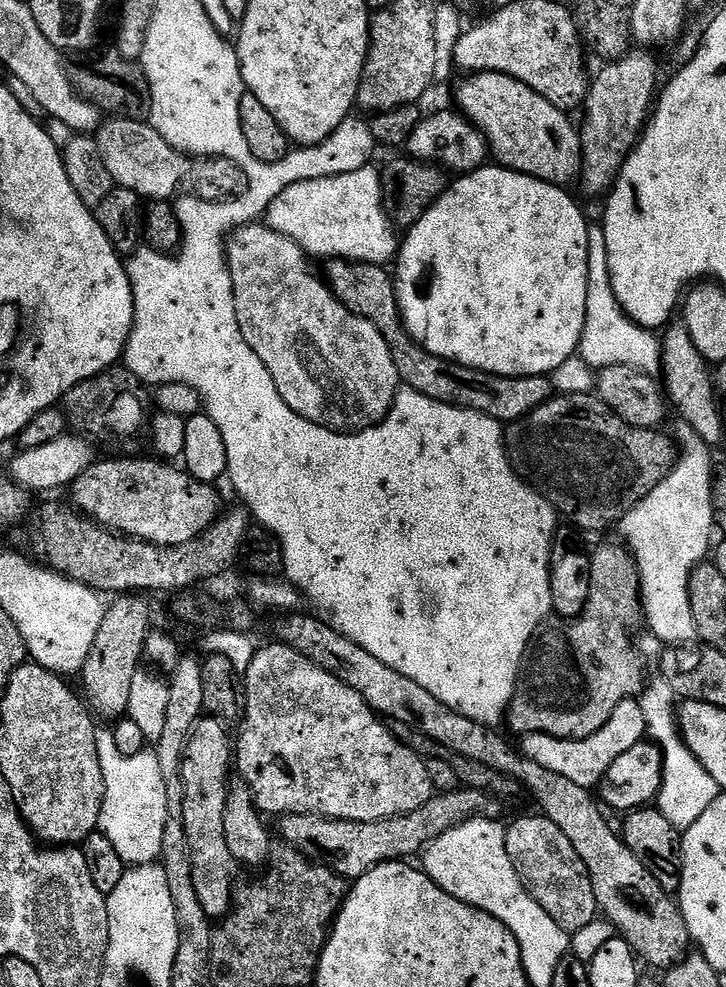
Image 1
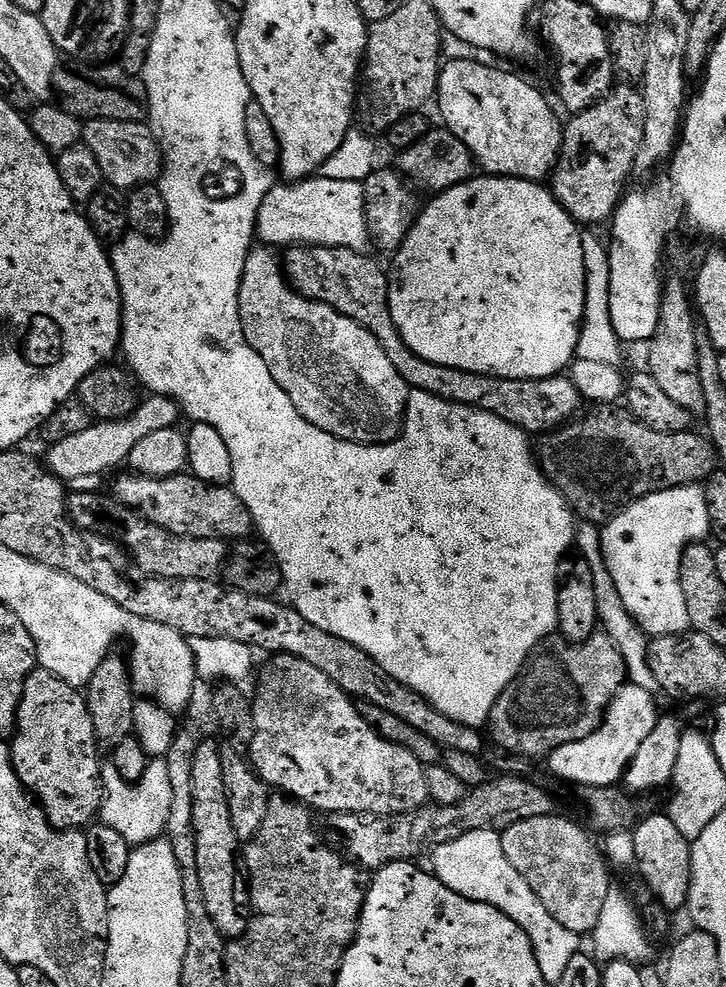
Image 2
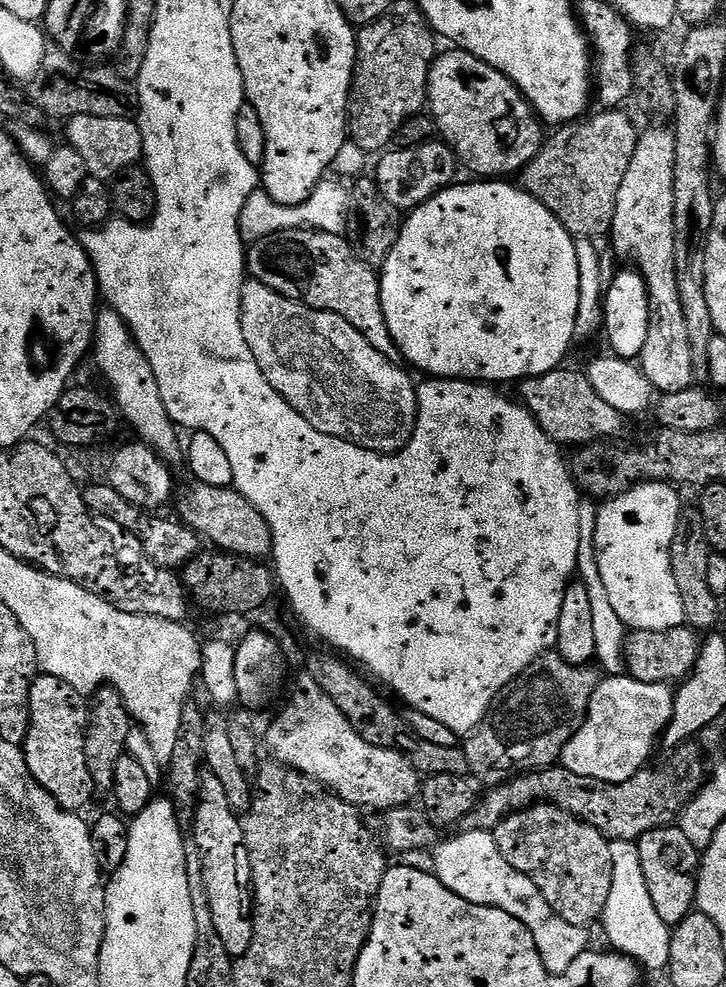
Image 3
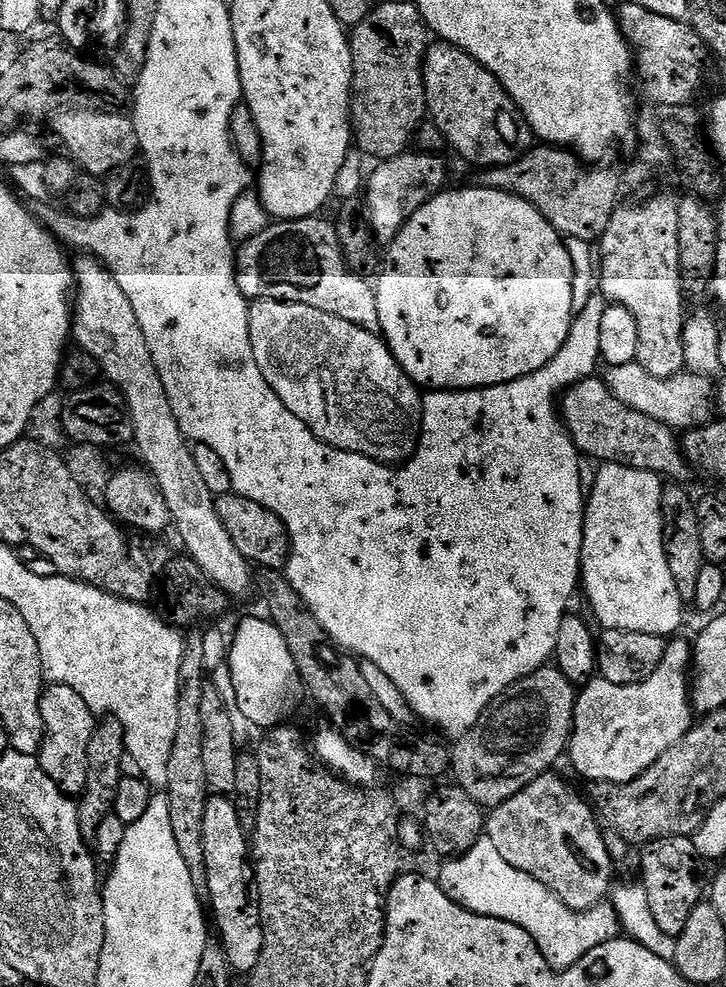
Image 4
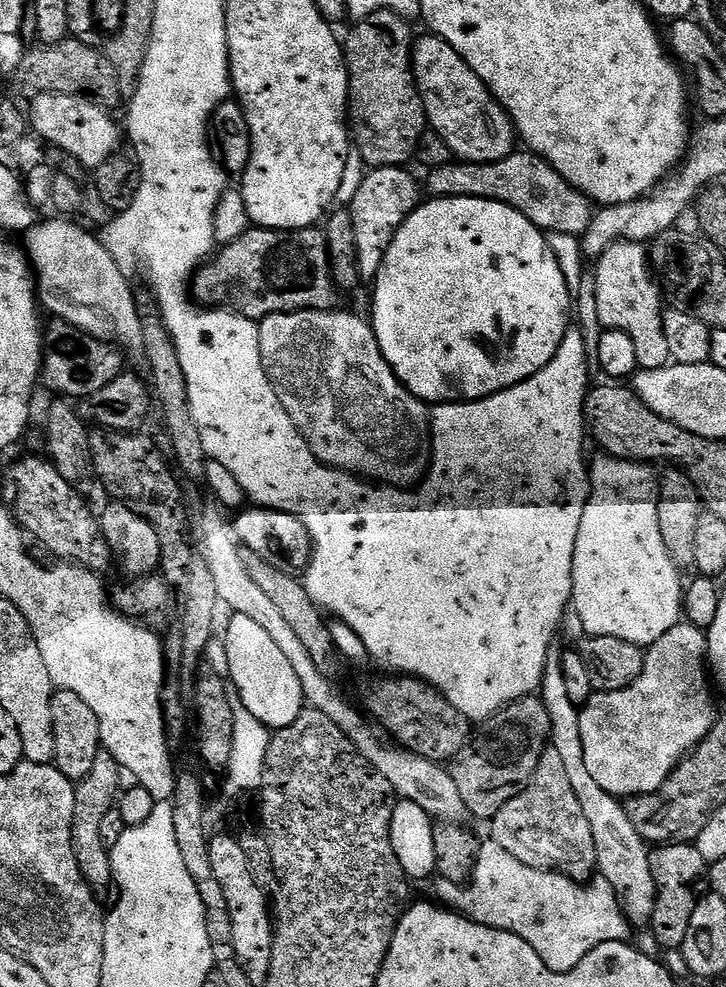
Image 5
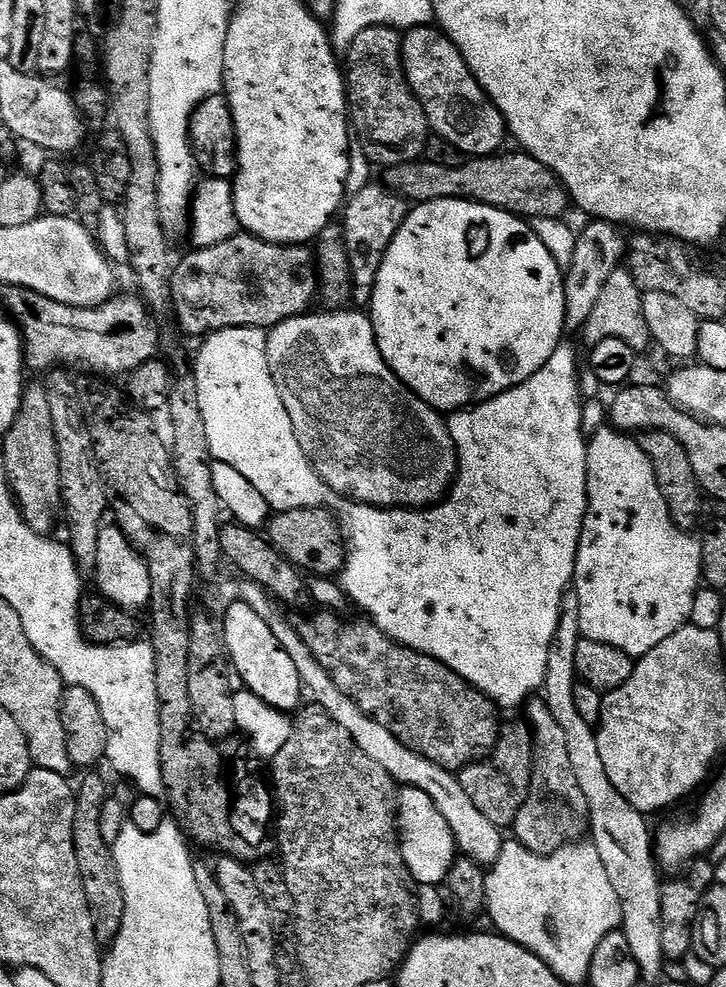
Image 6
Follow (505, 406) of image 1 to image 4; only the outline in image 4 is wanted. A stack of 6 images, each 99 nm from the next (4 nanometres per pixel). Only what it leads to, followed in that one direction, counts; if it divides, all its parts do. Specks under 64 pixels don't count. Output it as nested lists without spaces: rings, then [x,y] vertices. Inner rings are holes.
[[[319,215],[307,216],[301,220],[282,220],[279,222],[269,223],[266,230],[262,230],[262,234],[254,234],[254,238],[243,241],[239,245],[236,257],[236,285],[245,300],[251,302],[253,300],[281,300],[282,302],[290,302],[291,304],[305,304],[314,310],[322,310],[322,314],[334,314],[334,318],[342,318],[346,322],[354,322],[354,326],[358,326],[367,332],[380,332],[380,319],[376,311],[378,310],[378,298],[376,297],[375,287],[371,283],[367,284],[365,277],[358,272],[352,272],[348,268],[348,263],[344,261],[344,255],[340,249],[338,242],[338,234],[336,233],[336,225],[331,219],[320,220]],[[603,379],[578,382],[564,393],[558,407],[577,452],[585,457],[593,456],[604,464],[646,470],[661,478],[669,476],[672,482],[684,482],[690,473],[681,437],[662,422],[626,406],[626,402],[618,402]]]

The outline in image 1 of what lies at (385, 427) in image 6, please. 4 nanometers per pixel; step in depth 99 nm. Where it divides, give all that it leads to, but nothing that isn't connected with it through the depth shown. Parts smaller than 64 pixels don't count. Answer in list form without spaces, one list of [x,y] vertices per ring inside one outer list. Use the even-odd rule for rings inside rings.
[[[253,222],[245,227],[237,228],[235,232],[231,233],[226,244],[226,255],[232,279],[234,310],[238,314],[238,326],[242,330],[242,338],[246,338],[246,346],[250,346],[250,350],[254,350],[254,354],[258,354],[258,358],[262,358],[262,366],[266,366],[266,370],[270,370],[270,378],[274,378],[274,386],[278,386],[278,394],[282,394],[286,406],[290,406],[290,410],[294,410],[302,418],[314,422],[319,428],[329,428],[332,432],[347,432],[349,434],[365,432],[368,428],[381,424],[392,410],[396,394],[401,391],[402,381],[398,374],[398,366],[394,366],[390,346],[386,346],[386,338],[382,338],[382,334],[378,334],[376,327],[366,318],[354,314],[332,293],[331,288],[321,277],[319,280],[312,273],[313,261],[308,253],[300,249],[298,242],[286,238],[286,234],[278,234],[263,223]]]

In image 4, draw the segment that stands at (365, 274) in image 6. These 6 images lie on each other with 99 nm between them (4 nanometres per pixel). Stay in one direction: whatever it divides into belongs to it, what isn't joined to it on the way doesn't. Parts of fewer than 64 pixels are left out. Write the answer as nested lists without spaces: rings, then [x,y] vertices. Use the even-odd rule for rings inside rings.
[[[409,150],[403,156],[379,161],[376,169],[371,169],[366,180],[366,191],[362,199],[366,209],[368,224],[372,227],[372,238],[377,245],[390,246],[398,238],[402,226],[428,200],[432,200],[444,184],[444,164],[441,157],[419,150]]]

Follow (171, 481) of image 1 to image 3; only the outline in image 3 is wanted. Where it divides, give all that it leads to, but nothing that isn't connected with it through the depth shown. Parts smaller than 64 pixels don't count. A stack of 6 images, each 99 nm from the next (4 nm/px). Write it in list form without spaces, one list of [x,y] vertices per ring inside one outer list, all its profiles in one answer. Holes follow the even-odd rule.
[[[193,483],[193,488],[180,500],[179,519],[187,524],[197,536],[213,544],[213,549],[224,554],[245,556],[247,560],[267,561],[272,554],[272,531],[250,506],[250,502],[235,487],[219,488],[206,484]]]

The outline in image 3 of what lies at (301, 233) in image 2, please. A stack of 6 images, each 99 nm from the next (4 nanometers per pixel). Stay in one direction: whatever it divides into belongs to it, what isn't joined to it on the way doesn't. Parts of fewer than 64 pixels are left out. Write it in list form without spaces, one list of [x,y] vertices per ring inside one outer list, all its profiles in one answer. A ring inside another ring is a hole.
[[[325,178],[314,190],[314,194],[306,202],[298,206],[282,206],[282,202],[274,202],[270,194],[257,190],[246,200],[240,215],[240,237],[245,245],[251,246],[264,238],[277,236],[288,230],[309,228],[315,232],[325,232],[335,236],[344,236],[348,231],[348,194],[349,189],[343,188],[336,178]]]

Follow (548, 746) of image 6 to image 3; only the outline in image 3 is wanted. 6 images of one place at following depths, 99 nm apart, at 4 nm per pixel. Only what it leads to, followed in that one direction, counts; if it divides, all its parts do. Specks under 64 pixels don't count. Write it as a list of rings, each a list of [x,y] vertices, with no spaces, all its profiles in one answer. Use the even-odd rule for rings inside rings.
[[[543,803],[512,813],[492,833],[502,858],[530,877],[563,921],[586,928],[601,919],[612,886],[612,859],[610,842],[600,831]]]

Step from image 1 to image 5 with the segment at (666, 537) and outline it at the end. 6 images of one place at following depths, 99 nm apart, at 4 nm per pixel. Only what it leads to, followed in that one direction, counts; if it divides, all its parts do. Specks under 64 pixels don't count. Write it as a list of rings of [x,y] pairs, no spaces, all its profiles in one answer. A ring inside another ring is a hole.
[[[607,454],[597,455],[597,460],[590,464],[590,487],[588,490],[588,502],[584,506],[584,513],[582,514],[582,526],[578,526],[578,538],[576,539],[576,545],[574,546],[574,570],[572,571],[572,603],[571,607],[576,608],[576,616],[580,619],[580,624],[585,629],[583,630],[587,635],[590,636],[605,636],[606,638],[622,638],[622,642],[634,642],[639,648],[647,649],[649,644],[653,644],[654,642],[658,642],[658,638],[662,638],[662,634],[666,634],[666,630],[670,630],[676,624],[681,623],[682,620],[682,605],[684,603],[684,589],[685,585],[683,583],[680,584],[680,575],[682,575],[681,569],[677,567],[676,564],[673,563],[672,555],[670,554],[670,550],[666,548],[666,542],[662,540],[662,530],[658,526],[658,506],[656,505],[656,501],[658,499],[658,480],[654,475],[652,477],[652,472],[647,463],[637,462],[634,460],[619,460],[618,458],[614,458],[613,456],[609,456]]]

